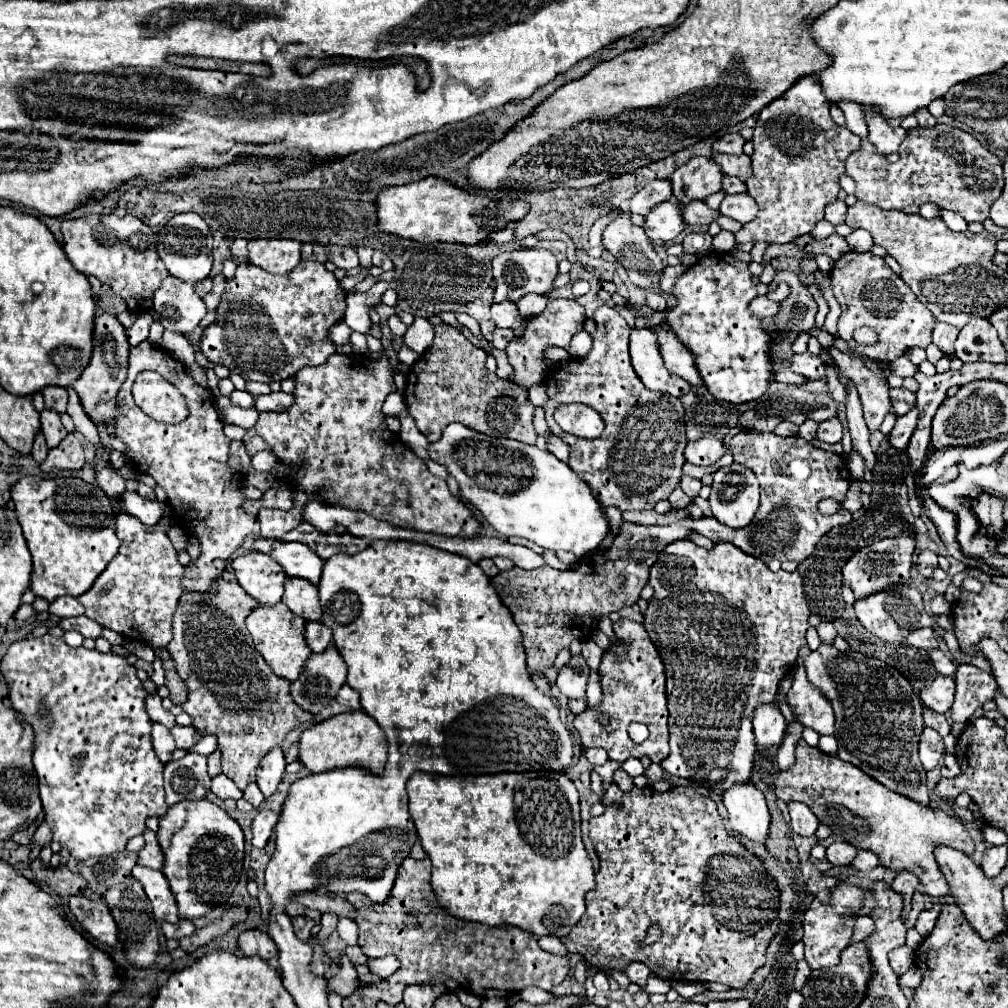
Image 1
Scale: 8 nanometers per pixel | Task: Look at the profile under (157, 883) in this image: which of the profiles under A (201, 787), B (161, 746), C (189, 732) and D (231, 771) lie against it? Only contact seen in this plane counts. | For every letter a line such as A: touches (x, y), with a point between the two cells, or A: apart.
A: apart
B: apart
C: apart
D: apart

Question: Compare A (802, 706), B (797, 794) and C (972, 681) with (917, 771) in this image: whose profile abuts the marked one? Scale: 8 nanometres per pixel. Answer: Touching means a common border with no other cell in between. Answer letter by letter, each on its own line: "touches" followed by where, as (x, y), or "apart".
A: touches (822, 693)
B: touches (882, 783)
C: apart

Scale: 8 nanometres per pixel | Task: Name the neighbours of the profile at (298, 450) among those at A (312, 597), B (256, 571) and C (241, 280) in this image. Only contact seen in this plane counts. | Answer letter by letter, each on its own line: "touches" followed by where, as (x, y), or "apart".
A: apart
B: apart
C: touches (305, 367)

